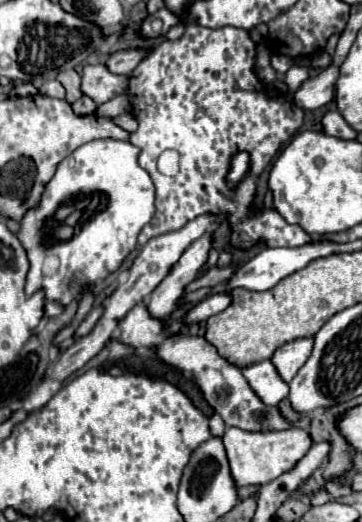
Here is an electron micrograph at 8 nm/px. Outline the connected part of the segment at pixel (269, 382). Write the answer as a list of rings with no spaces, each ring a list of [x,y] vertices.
[[[271,361],[253,363],[245,367],[243,371],[245,371],[245,379],[249,381],[253,391],[263,399],[263,403],[277,405],[281,399],[289,395],[287,383],[283,383],[283,379],[277,375]]]

